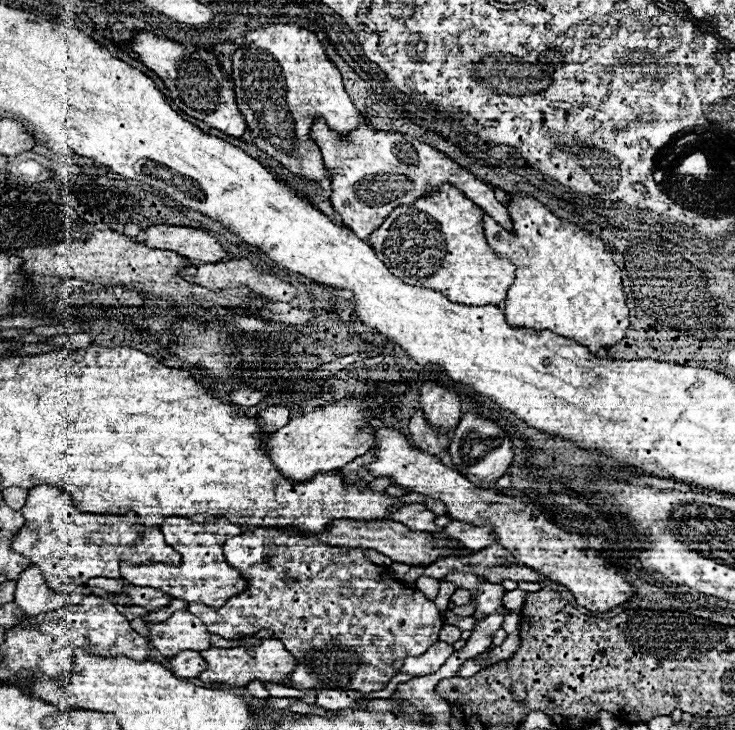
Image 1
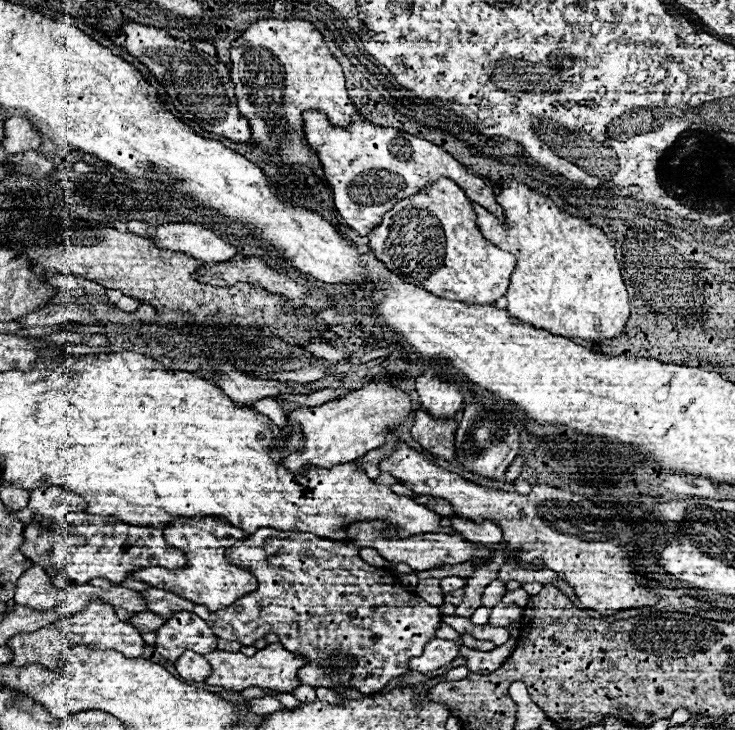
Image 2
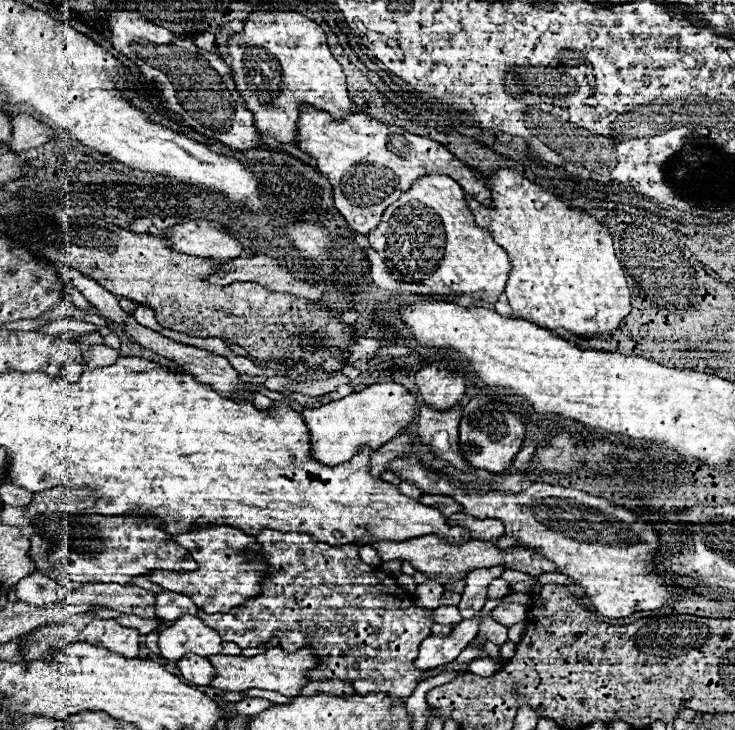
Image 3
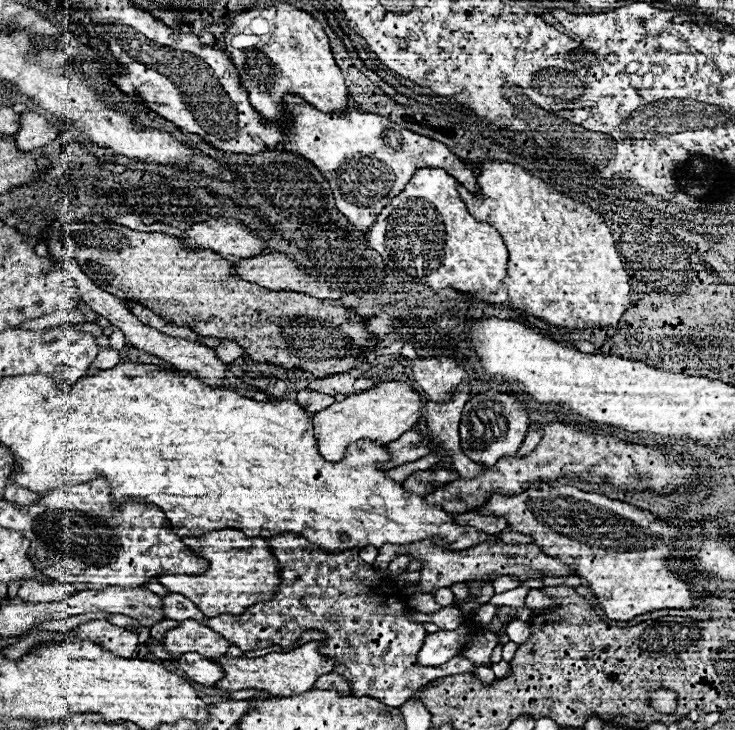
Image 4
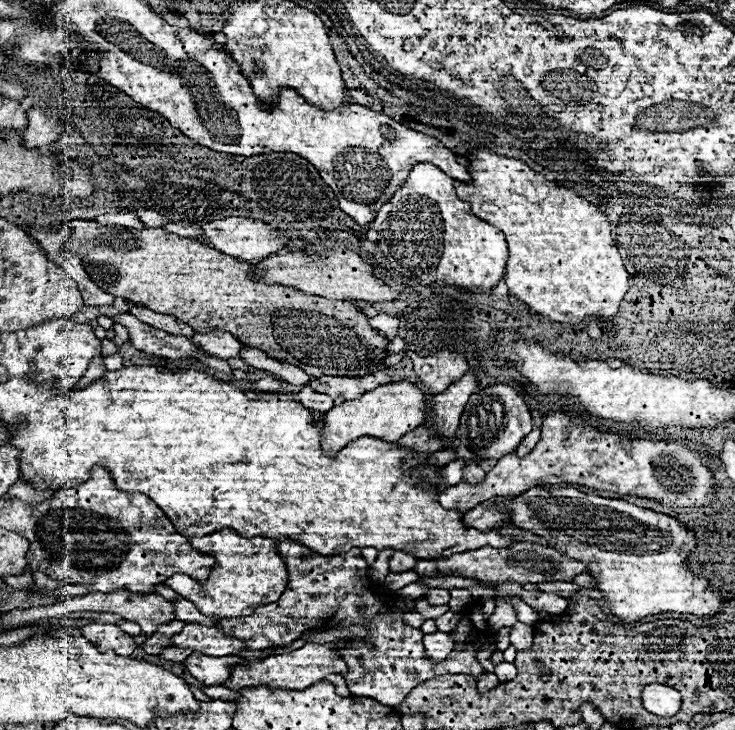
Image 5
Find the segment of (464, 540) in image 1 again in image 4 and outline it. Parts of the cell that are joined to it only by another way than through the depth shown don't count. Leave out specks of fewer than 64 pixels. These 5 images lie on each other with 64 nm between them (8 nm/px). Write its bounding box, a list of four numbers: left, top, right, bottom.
[454,512,506,536]

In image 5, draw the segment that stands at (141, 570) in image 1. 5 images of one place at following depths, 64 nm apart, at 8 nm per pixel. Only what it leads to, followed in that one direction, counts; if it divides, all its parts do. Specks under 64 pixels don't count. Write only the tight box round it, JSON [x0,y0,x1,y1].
[164,532,288,616]

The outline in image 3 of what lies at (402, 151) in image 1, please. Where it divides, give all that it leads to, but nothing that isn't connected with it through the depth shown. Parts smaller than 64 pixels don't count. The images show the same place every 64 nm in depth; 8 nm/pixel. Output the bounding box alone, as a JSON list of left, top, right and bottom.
[298,106,492,234]

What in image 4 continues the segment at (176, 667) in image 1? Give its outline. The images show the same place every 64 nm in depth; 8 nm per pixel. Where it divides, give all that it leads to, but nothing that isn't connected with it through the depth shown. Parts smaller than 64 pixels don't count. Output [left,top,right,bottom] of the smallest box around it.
[178,652,222,686]

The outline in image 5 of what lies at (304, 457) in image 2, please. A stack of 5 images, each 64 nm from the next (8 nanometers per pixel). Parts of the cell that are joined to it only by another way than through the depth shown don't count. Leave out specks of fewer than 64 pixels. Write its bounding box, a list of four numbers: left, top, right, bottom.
[322,382,428,456]

